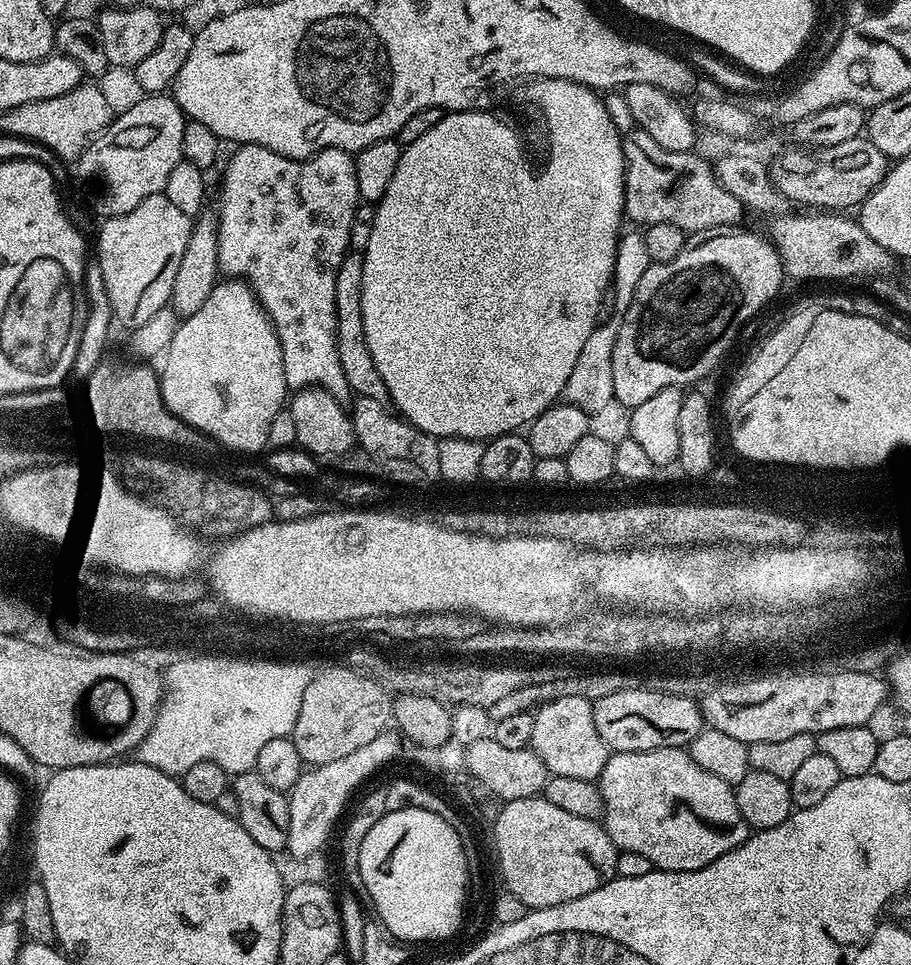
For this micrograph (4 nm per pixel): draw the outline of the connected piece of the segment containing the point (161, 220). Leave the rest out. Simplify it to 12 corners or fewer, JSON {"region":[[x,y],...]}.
{"region":[[162,194],[100,228],[112,315],[169,307],[193,217]]}

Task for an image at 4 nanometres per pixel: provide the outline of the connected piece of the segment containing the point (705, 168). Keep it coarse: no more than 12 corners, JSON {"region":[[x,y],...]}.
{"region":[[623,137],[623,215],[686,234],[746,209],[695,151]]}

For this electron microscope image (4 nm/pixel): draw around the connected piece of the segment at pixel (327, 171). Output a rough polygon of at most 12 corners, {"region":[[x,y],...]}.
{"region":[[235,150],[221,273],[272,321],[289,389],[347,401],[335,282],[353,153]]}

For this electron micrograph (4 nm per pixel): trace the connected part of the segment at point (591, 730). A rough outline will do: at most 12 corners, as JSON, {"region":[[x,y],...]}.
{"region":[[593,701],[535,709],[530,747],[551,775],[599,781],[610,750]]}

